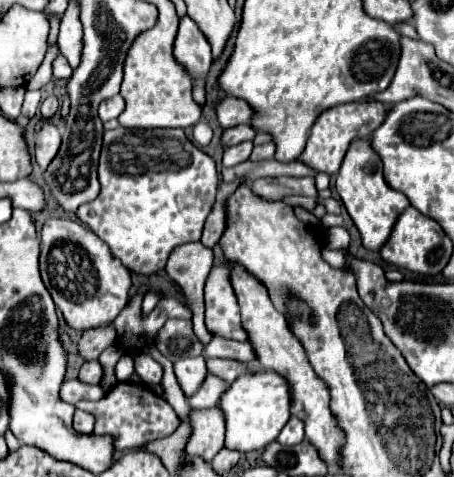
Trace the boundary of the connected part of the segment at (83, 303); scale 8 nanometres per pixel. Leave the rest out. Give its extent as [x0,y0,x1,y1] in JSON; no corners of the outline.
[40,218,130,332]

